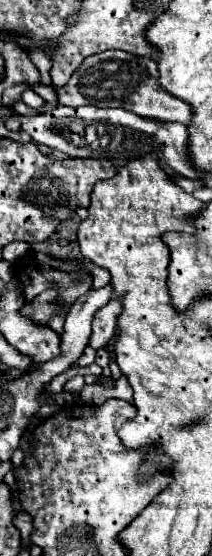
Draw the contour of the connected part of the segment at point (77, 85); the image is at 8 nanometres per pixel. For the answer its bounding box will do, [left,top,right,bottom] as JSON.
[57,50,191,124]

